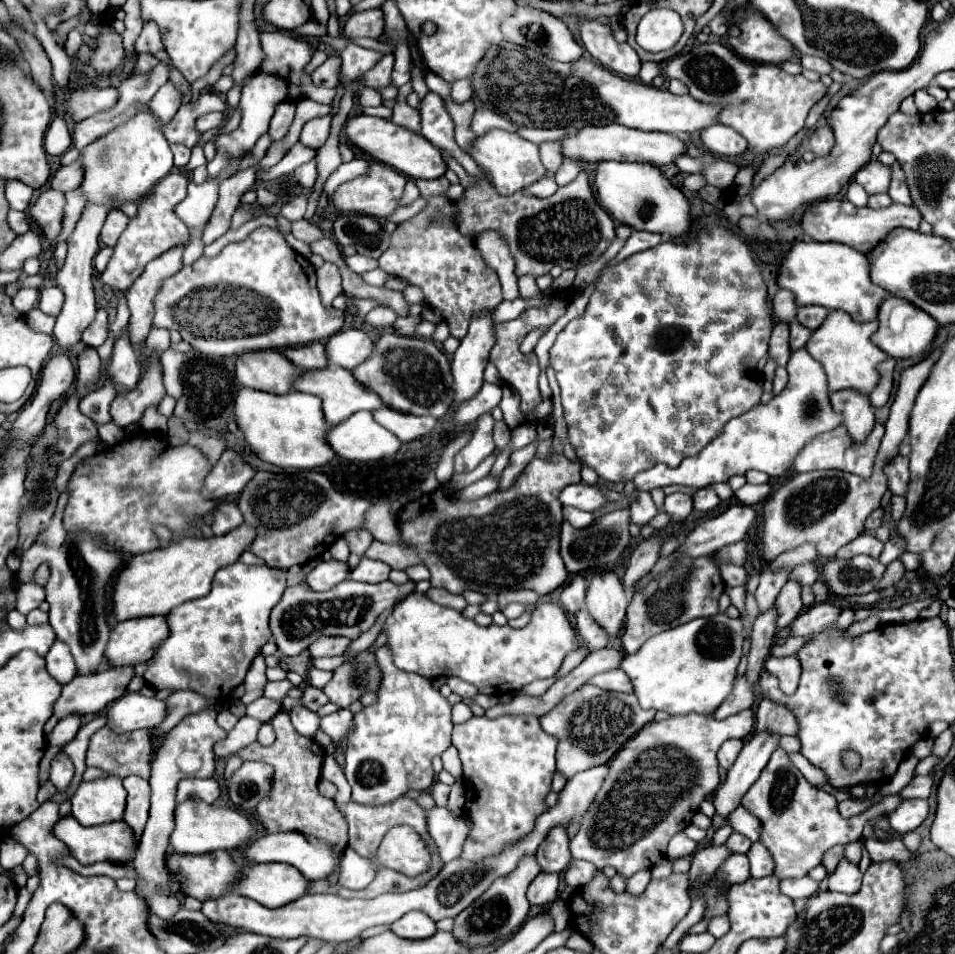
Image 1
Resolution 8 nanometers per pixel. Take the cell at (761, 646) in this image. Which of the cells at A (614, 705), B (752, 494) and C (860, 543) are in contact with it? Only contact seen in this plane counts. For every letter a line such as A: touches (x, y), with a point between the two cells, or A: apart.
A: apart
B: apart
C: apart

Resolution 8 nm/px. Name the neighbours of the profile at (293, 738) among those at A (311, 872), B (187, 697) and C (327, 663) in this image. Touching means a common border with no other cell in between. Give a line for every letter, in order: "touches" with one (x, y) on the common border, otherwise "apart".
A: touches (308, 835)
B: apart
C: apart

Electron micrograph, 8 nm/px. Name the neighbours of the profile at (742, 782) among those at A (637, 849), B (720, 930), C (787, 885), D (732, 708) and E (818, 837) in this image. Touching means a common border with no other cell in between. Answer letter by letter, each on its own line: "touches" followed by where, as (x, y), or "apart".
A: touches (718, 784)
B: apart
C: apart
D: apart
E: touches (759, 774)

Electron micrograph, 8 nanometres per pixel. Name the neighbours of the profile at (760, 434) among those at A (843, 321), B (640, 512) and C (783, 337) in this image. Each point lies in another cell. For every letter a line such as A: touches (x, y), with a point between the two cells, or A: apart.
A: touches (820, 365)
B: touches (642, 490)
C: touches (788, 360)

